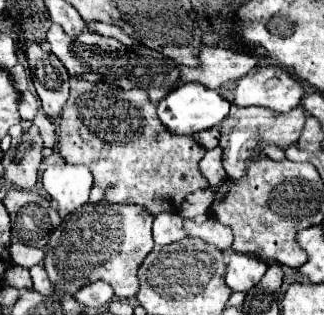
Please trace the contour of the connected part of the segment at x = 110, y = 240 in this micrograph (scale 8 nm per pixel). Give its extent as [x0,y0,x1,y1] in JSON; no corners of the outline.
[45,205,153,299]

